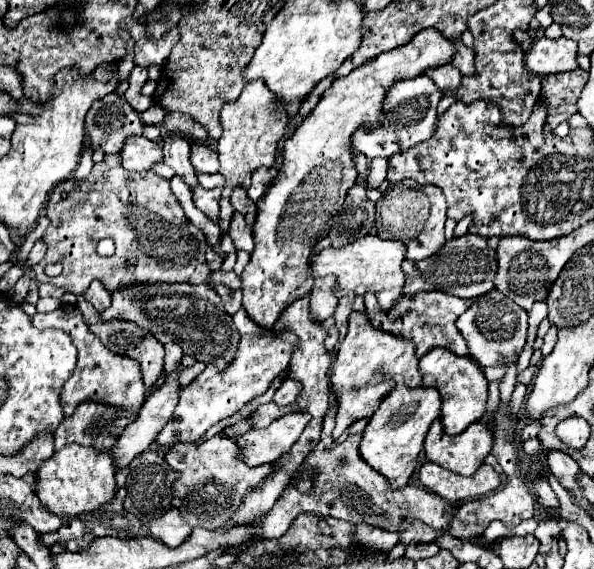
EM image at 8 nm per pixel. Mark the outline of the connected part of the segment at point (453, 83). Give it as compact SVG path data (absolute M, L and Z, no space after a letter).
M453 65L429 69L429 71L425 71L425 75L431 77L441 91L455 91L461 85L461 73Z

